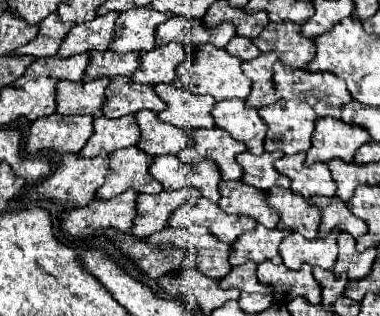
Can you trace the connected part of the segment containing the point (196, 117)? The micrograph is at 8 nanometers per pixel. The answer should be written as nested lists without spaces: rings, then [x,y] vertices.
[[[156,84],[154,92],[166,102],[166,110],[158,114],[162,122],[174,124],[184,130],[192,128],[214,128],[212,108],[216,100],[212,96],[190,94],[174,84]]]

